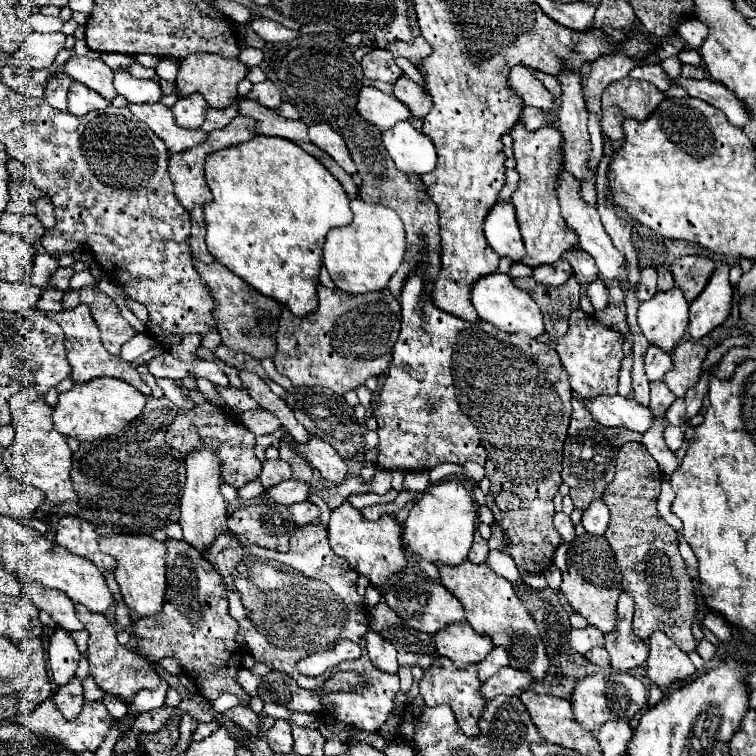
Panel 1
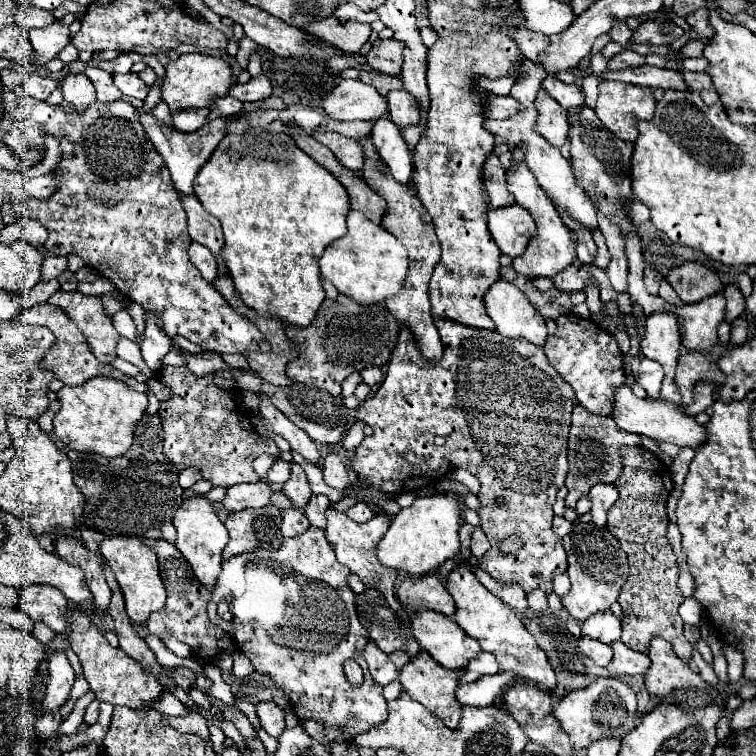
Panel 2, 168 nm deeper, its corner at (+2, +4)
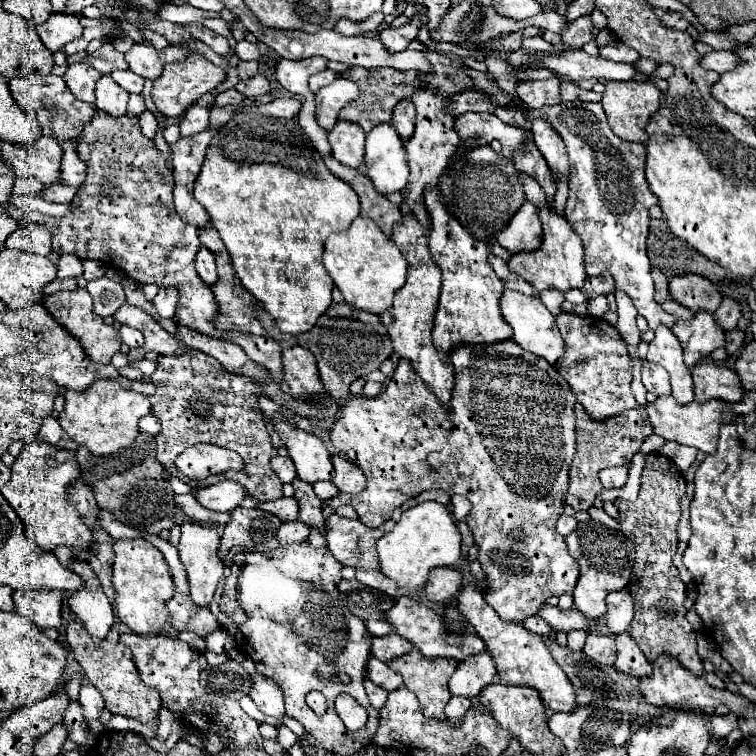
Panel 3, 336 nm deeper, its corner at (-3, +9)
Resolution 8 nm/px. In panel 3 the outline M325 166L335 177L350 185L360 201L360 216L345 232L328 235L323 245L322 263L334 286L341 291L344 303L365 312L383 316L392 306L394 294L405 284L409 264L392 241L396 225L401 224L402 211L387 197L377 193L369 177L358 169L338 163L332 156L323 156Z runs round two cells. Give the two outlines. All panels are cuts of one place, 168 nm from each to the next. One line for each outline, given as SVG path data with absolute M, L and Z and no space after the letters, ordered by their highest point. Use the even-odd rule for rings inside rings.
M323 156L323 160L327 169L335 177L350 185L351 189L357 193L360 201L360 216L371 219L380 227L385 236L392 239L395 226L401 224L402 221L400 207L377 193L369 177L360 173L358 169L346 167L332 156Z
M361 216L355 218L345 232L328 235L323 245L322 263L334 286L341 291L344 303L380 317L392 306L395 291L405 284L409 269L409 264L392 239L385 236L371 219Z

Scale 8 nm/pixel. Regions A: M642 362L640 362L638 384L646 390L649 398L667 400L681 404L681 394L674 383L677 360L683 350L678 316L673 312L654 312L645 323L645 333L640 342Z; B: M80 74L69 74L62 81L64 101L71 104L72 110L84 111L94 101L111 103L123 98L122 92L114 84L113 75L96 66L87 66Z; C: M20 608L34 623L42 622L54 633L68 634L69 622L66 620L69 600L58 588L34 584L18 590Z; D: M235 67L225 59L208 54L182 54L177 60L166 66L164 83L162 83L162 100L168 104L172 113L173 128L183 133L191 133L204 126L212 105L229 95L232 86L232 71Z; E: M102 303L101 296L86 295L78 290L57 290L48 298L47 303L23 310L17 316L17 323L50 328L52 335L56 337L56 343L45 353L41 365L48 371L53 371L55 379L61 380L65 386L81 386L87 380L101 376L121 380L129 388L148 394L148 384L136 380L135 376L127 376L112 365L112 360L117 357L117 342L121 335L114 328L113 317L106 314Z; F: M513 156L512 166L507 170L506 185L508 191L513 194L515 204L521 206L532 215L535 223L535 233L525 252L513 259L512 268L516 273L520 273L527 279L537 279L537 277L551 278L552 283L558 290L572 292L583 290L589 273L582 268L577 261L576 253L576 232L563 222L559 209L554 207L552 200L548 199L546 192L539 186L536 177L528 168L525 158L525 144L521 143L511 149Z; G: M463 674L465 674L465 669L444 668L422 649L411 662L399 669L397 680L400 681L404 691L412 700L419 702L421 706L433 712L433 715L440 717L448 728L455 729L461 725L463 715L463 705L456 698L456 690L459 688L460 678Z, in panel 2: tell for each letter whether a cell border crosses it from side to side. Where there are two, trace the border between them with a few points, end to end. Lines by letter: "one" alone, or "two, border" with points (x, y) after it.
A: two, border (642, 356), (654, 359), (663, 370), (664, 375), (659, 387), (659, 398)
B: two, border (83, 72), (92, 84), (97, 100)
C: one
D: two, border (209, 108), (207, 106), (184, 107), (172, 113)
E: two, border (46, 303), (58, 306), (63, 310), (80, 330), (94, 355), (101, 362), (111, 363)
F: two, border (576, 261), (572, 261), (557, 274), (550, 277)
G: one

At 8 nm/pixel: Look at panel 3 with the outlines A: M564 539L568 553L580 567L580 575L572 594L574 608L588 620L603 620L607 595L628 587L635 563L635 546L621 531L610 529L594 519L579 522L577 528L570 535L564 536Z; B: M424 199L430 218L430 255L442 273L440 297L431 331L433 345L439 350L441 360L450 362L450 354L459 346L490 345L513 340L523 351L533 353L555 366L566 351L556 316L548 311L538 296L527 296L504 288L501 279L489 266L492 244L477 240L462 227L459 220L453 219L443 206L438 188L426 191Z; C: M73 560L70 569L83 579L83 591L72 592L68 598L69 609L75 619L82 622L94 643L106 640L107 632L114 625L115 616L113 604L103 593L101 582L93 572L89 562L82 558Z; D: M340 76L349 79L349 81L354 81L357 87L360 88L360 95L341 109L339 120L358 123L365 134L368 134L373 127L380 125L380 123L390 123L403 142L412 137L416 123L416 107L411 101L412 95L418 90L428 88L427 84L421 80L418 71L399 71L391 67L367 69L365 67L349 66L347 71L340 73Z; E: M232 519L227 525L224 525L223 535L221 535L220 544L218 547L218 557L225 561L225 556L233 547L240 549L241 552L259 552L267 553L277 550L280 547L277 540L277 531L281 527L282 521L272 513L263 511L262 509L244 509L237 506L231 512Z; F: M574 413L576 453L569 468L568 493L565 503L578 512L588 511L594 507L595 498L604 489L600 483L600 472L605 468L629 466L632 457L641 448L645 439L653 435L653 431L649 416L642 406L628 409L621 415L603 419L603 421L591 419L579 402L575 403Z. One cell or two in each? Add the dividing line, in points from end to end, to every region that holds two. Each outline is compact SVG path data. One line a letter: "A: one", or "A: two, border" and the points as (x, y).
A: one
B: two, border (506, 290), (500, 296), (499, 303), (501, 314), (513, 333), (512, 339)
C: one
D: two, border (410, 100), (404, 98), (394, 107), (390, 122)
E: one
F: one

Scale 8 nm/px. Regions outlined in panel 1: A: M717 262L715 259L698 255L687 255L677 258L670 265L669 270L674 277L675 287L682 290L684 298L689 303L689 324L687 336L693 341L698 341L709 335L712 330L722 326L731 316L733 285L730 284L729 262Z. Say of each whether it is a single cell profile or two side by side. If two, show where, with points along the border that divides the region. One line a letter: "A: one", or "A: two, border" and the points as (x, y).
A: two, border (718, 262), (706, 285), (689, 303)

